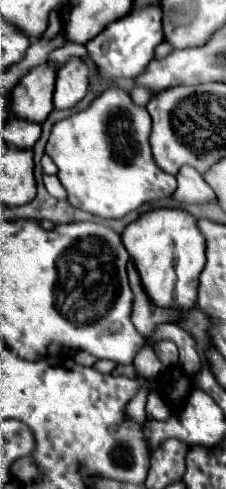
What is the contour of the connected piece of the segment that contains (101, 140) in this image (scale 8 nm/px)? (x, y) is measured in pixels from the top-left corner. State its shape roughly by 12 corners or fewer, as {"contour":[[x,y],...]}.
{"contour":[[110,86],[46,144],[68,202],[124,218],[172,196],[152,120]]}

